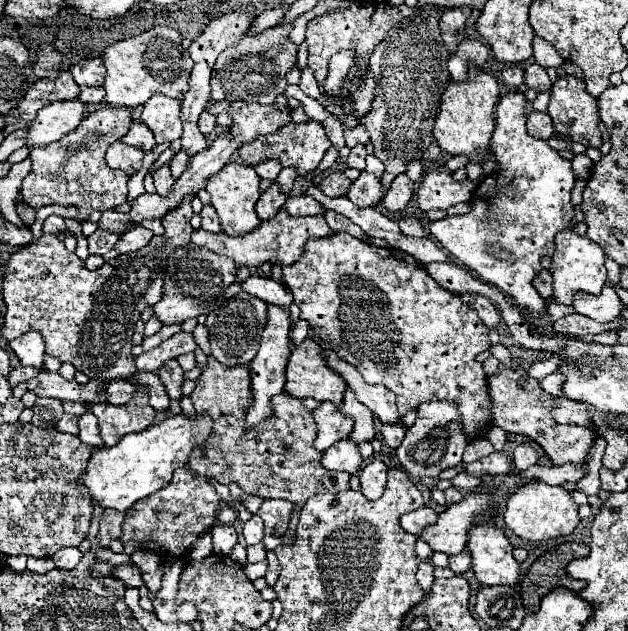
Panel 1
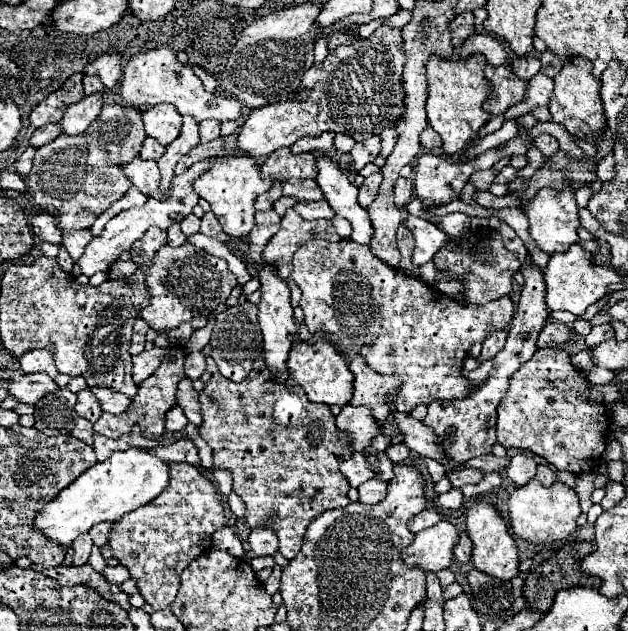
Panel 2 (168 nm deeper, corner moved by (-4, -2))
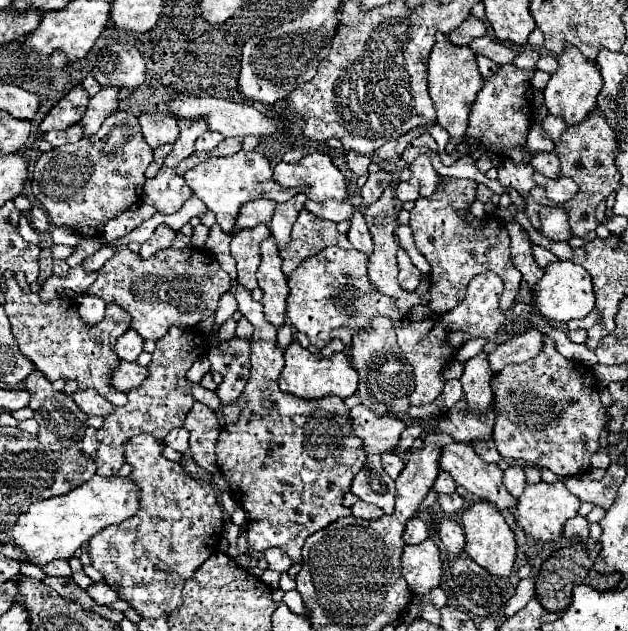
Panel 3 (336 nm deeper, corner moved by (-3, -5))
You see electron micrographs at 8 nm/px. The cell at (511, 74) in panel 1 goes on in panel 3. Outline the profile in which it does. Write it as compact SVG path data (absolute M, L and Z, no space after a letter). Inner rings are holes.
M523 50L517 60L515 66L521 70L537 70L537 60L539 60L539 52L537 50Z

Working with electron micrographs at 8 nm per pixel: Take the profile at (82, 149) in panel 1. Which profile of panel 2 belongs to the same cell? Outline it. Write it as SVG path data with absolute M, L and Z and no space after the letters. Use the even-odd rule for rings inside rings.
M104 105L98 119L82 135L60 135L52 143L36 149L28 175L28 193L36 205L54 205L64 231L90 229L100 213L126 195L132 187L122 167L140 155L146 131L142 113L130 105Z

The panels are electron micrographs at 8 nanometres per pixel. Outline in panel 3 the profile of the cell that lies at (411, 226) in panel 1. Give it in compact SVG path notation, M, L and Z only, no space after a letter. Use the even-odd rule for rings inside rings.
M403 248L397 250L397 264L399 264L399 284L401 284L401 288L415 292L415 288L419 286L419 280L421 280L421 272L417 272L417 268L413 268L409 254Z

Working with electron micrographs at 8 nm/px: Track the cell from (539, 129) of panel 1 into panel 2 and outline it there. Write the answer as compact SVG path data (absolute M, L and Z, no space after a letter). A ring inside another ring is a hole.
M540 135L536 137L536 149L544 155L544 157L552 157L558 151L558 141L550 135Z

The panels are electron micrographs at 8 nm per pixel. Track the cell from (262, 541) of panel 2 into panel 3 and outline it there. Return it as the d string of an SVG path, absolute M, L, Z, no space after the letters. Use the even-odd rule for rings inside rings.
M269 548L263 552L265 560L269 562L269 568L271 570L277 570L277 572L287 572L289 566L291 566L291 558L285 556L285 552L281 552L281 548Z

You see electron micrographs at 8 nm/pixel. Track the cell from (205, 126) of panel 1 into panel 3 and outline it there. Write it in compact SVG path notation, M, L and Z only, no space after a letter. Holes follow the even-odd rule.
M207 130L207 132L195 142L195 150L197 150L197 152L209 152L209 150L213 150L221 140L223 140L221 132L211 132L211 130Z

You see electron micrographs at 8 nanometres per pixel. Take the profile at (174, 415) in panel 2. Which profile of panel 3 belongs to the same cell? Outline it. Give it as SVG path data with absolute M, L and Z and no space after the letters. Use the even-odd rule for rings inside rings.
M175 428L173 432L169 432L163 440L167 446L175 448L177 452L187 452L189 450L189 432L185 428Z

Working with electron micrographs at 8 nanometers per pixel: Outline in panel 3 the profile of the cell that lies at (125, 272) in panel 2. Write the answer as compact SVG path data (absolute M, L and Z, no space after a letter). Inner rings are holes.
M119 246L117 252L101 266L97 280L87 294L95 294L107 302L117 302L131 314L131 328L145 340L159 340L171 326L195 326L199 320L209 318L219 298L229 292L231 276L221 270L219 262L195 248L165 248L143 260L127 246Z

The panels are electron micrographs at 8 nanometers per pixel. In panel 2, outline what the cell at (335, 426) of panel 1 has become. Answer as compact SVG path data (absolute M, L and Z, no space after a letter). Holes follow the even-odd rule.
M350 403L342 407L336 417L336 425L340 431L352 435L352 447L356 451L366 449L372 439L382 433L382 425L374 421L370 407L352 407Z

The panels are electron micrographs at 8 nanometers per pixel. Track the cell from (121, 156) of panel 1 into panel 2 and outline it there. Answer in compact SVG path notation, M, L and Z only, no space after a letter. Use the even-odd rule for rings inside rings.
M136 157L134 161L130 161L130 165L124 165L124 173L132 181L132 185L148 197L168 199L172 193L170 189L160 189L160 171L156 161L144 161Z

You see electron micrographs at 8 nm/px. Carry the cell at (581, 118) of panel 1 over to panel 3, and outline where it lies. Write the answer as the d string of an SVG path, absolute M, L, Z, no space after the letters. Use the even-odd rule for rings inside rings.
M567 46L565 52L559 56L559 68L551 76L549 84L545 86L545 108L551 116L563 118L567 126L581 124L595 108L597 108L597 94L603 88L603 80L599 76L599 68L591 64L575 46Z

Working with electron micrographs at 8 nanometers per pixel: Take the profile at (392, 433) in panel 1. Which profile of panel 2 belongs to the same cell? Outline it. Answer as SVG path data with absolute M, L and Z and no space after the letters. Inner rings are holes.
M396 443L396 445L390 445L390 447L386 449L386 455L392 459L394 465L400 465L400 463L404 463L404 461L408 459L410 449L408 449L404 443Z

